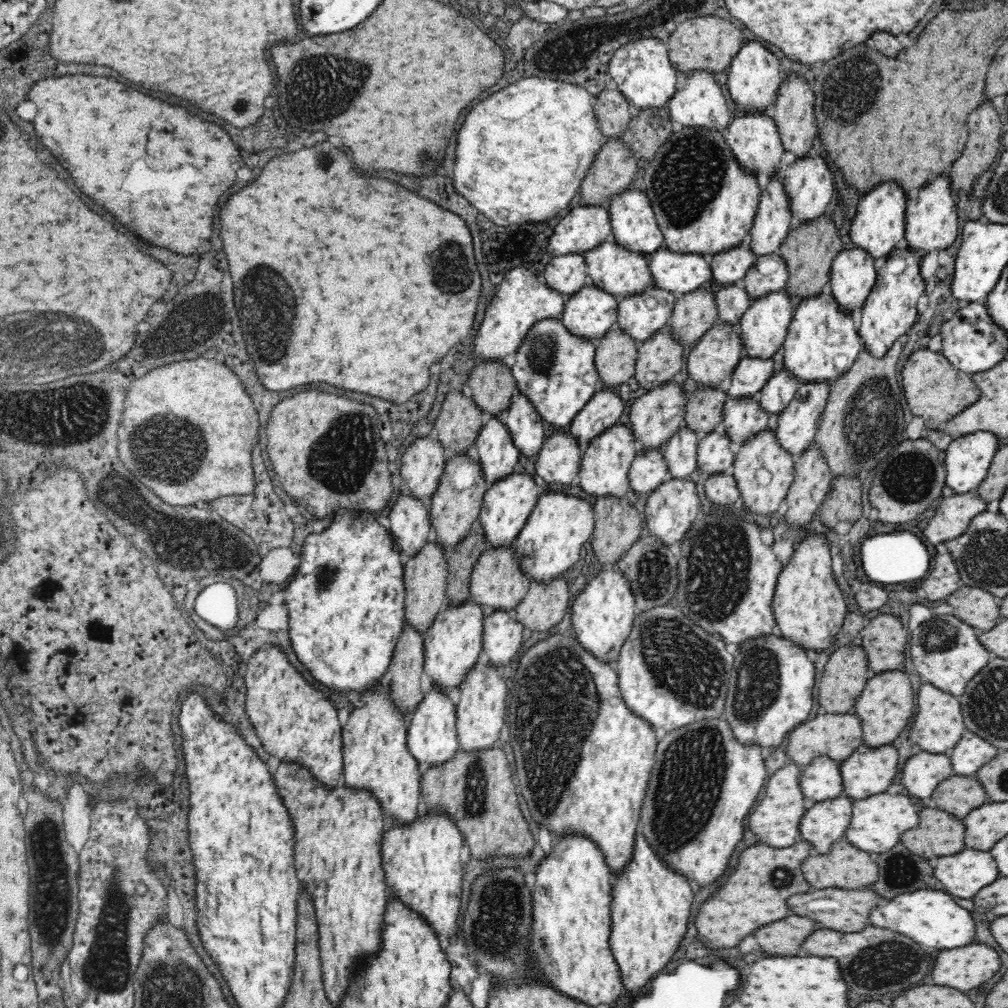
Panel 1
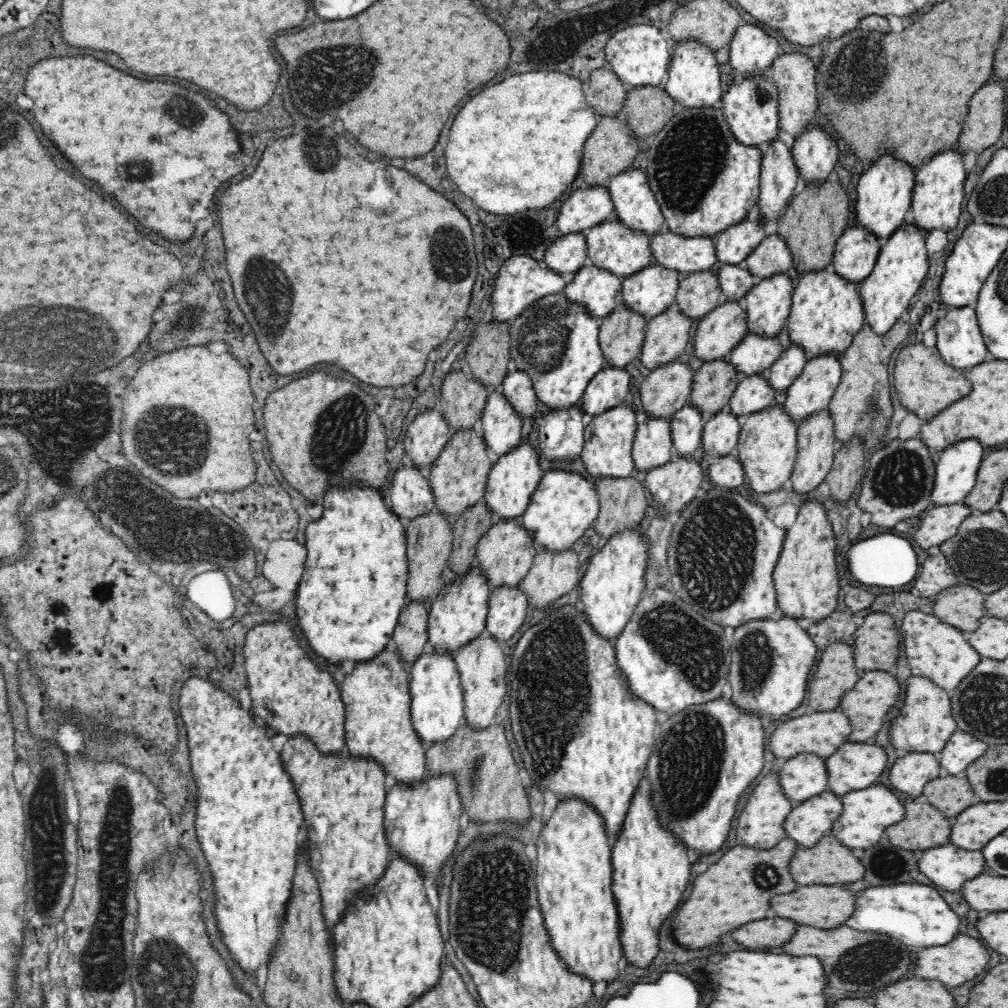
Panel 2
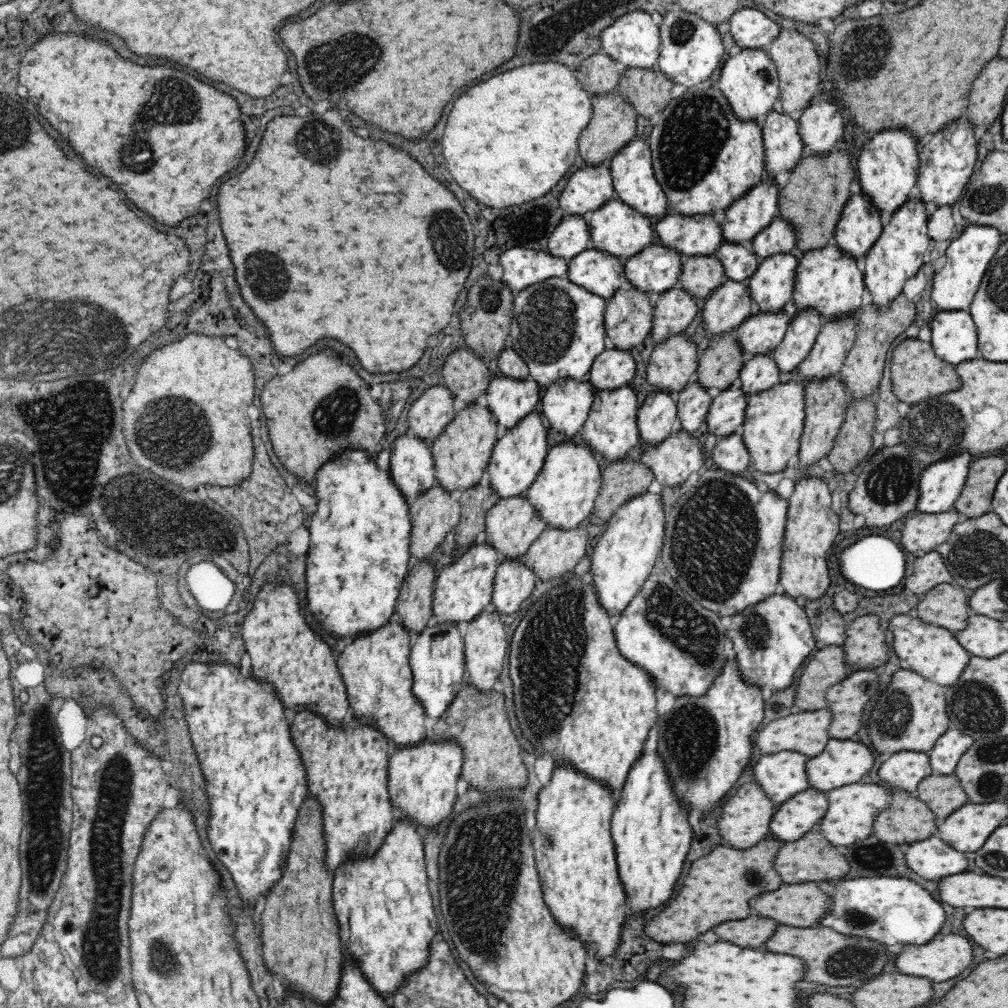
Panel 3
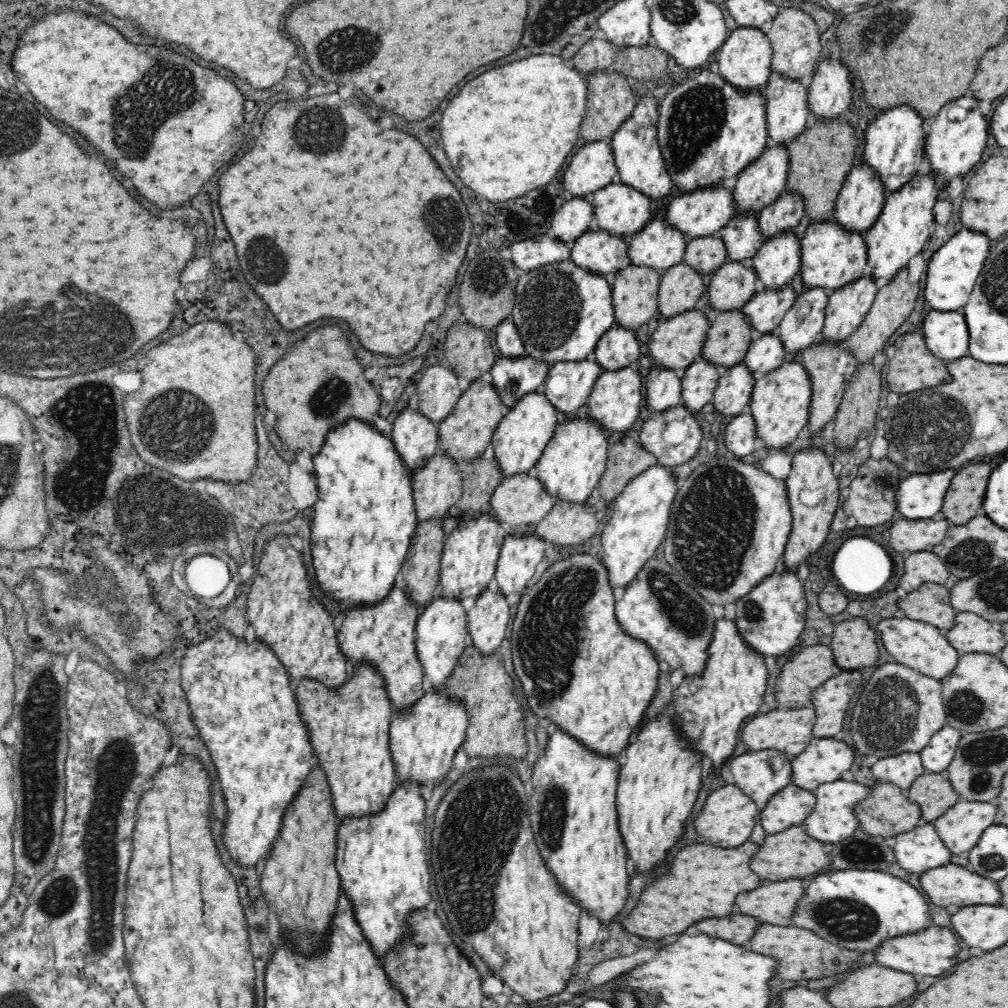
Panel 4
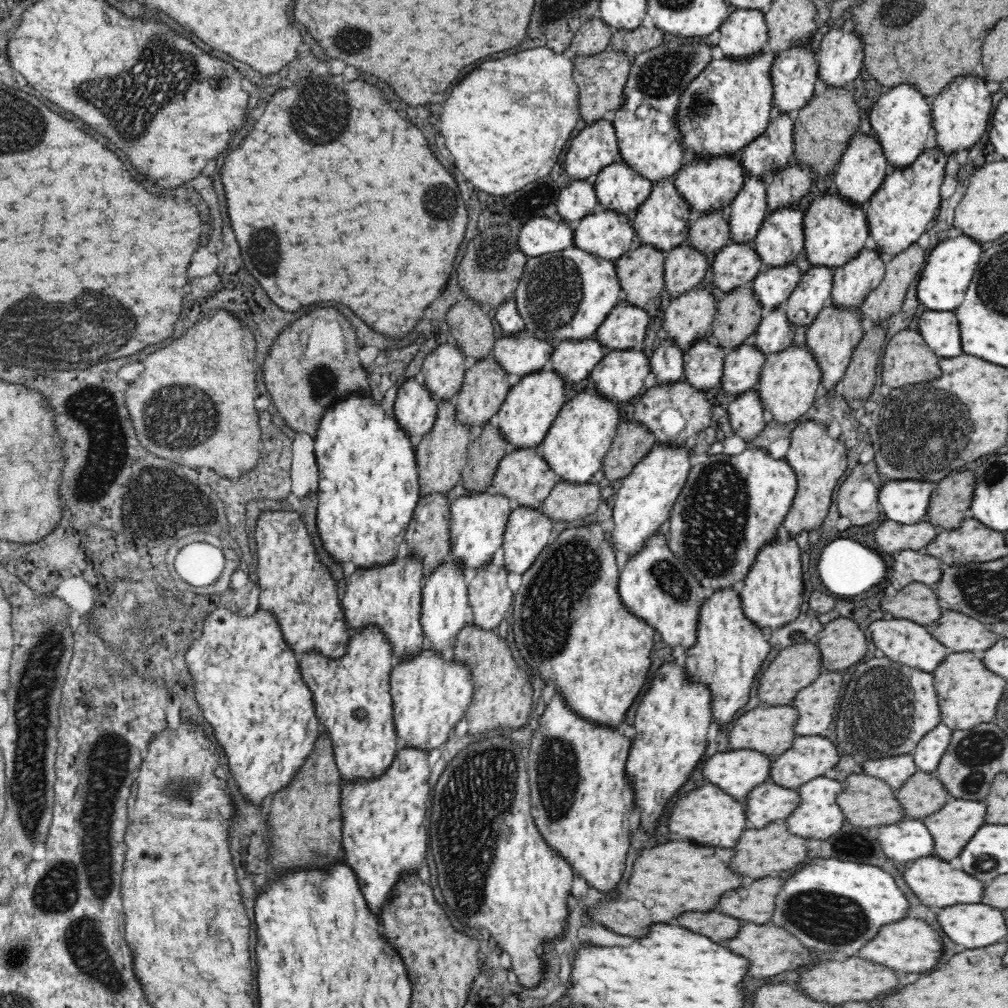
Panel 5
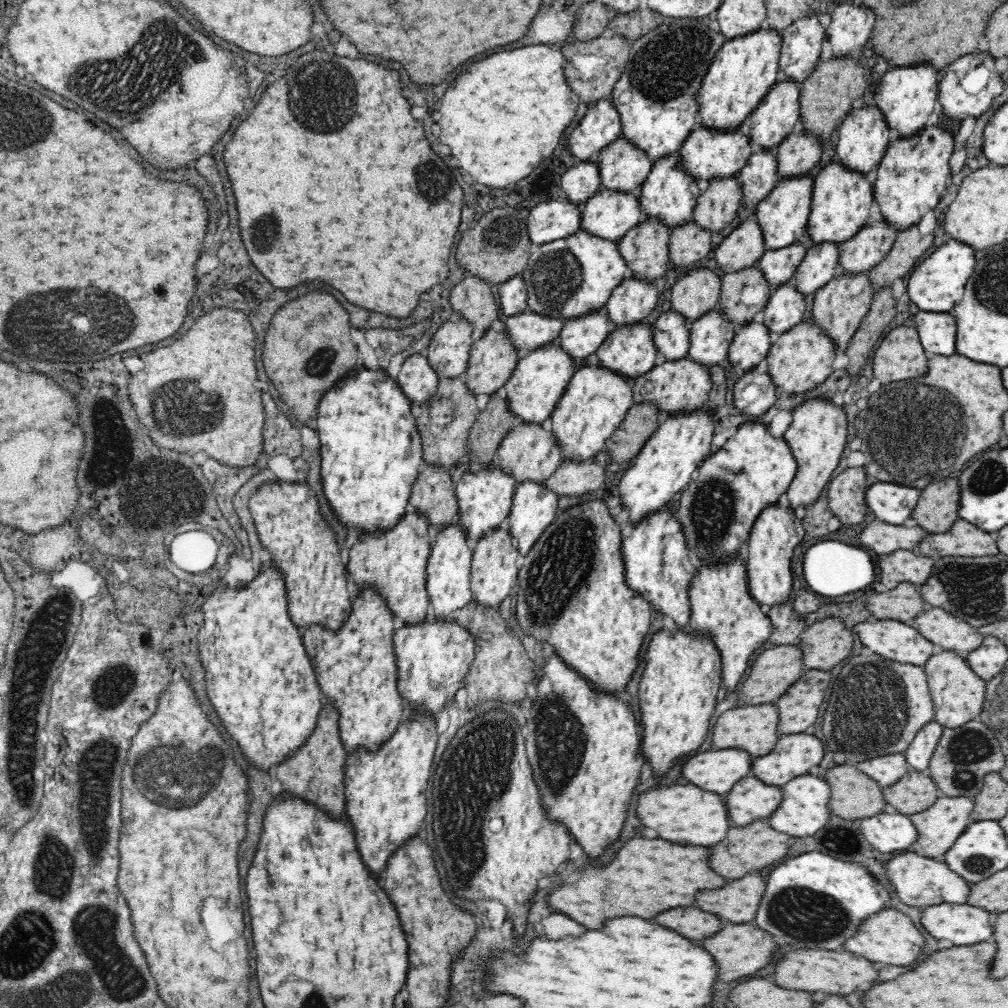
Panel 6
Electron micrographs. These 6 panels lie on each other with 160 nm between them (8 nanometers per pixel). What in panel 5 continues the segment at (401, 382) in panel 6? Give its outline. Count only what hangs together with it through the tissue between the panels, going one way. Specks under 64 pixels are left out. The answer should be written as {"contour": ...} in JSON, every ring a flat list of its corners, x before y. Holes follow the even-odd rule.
{"contour":[[419,377,404,382,397,391,393,412,396,423,414,444,422,442,428,434,432,434,437,402,433,402]]}

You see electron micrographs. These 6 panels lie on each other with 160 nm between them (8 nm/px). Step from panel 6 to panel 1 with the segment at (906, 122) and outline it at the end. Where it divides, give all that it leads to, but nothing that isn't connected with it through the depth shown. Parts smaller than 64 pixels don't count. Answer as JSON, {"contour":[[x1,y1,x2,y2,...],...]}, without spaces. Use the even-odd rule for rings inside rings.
{"contour":[[894,182,880,184,872,192,861,194,849,234,854,247,866,251,868,256,874,259,877,267,883,264,892,251,896,250,896,244,905,238,907,201,908,198,902,192,902,188]]}

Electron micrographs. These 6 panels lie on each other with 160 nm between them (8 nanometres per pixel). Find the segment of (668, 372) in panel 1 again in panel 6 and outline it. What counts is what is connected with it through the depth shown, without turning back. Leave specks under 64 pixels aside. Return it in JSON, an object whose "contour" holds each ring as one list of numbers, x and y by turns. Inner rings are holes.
{"contour":[[690,220,671,230,668,244,669,260,674,263,674,268,686,274,694,264,697,265,702,258,708,256,712,248,710,240,712,233,700,229]]}

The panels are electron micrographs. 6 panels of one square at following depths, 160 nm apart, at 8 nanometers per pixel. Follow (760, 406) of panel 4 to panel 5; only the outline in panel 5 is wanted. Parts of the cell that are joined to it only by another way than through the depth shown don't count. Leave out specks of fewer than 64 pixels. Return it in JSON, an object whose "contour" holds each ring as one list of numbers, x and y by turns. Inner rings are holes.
{"contour":[[791,345,782,352,768,355,760,372,758,384,759,398,764,412,769,412,771,420,780,425,802,420,802,416,810,410,818,385,821,384,821,370,810,351]]}

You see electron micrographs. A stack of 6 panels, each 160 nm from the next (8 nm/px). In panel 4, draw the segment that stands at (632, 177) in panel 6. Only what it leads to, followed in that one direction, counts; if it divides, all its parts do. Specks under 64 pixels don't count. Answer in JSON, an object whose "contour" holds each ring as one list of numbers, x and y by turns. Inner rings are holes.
{"contour":[[618,180,590,196,598,230,630,240,652,219,651,200]]}

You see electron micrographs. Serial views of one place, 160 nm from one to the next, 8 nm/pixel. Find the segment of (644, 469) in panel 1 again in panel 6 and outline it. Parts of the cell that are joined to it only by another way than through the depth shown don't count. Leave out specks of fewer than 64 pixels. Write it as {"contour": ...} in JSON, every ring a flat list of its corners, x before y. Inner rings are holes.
{"contour":[[670,309,659,316,652,329,659,363,672,363,687,356,690,329,686,327,686,319,682,315]]}

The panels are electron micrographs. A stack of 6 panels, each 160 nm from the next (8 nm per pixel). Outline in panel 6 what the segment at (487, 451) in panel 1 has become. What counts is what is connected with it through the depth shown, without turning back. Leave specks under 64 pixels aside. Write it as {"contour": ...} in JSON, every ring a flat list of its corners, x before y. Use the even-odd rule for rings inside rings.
{"contour":[[526,310,507,317,506,323,500,327,516,349,518,360,522,360,528,353,547,347,558,339,563,324,560,319,536,315]]}

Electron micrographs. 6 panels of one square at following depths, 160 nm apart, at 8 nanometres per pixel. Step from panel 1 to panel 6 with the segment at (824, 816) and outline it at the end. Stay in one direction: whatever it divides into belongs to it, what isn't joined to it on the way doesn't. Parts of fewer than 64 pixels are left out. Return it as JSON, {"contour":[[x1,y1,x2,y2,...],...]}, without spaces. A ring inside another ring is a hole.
{"contour":[[747,776,726,794,730,820,736,826,748,826,758,818,768,818,783,803,783,789]]}

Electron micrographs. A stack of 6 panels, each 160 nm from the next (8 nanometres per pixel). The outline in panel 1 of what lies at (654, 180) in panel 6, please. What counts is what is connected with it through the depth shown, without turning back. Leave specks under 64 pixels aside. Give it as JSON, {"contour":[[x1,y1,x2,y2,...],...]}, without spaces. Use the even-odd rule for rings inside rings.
{"contour":[[656,286,639,295,618,298,616,327,634,339,637,349,668,324,677,299]]}

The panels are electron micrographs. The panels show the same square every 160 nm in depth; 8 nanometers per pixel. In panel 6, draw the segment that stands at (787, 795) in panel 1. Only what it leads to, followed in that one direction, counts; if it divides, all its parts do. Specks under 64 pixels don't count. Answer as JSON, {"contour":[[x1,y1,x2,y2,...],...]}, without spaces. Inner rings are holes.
{"contour":[[684,782,674,786,660,785,652,787,638,798,638,816,644,826,656,830,660,838,676,844,694,844,694,846,714,846,726,838,730,828,727,804,716,792,706,792,695,784]]}

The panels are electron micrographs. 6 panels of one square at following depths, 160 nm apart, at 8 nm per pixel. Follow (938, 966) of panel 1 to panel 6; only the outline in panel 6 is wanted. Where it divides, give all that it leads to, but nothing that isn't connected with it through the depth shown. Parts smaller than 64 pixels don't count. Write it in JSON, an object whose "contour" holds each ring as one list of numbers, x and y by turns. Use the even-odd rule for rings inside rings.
{"contour":[[900,907,891,908,872,916,870,920,865,920,858,928,856,936,850,938,844,948,848,952,862,954,864,958,872,962,884,962,884,964,894,964,894,966,910,966,914,964,922,952,924,952,924,936,916,928,916,924,910,919]]}

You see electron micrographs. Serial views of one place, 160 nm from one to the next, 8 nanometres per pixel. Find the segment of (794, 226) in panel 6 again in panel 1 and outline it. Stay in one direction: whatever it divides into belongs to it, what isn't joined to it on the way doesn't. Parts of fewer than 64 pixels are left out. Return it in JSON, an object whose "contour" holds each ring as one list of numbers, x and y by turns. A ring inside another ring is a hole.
{"contour":[[785,289,771,292,751,303,738,324,738,335,742,339,742,348,745,348,747,356,772,359,784,344,795,307,796,304,786,295]]}

